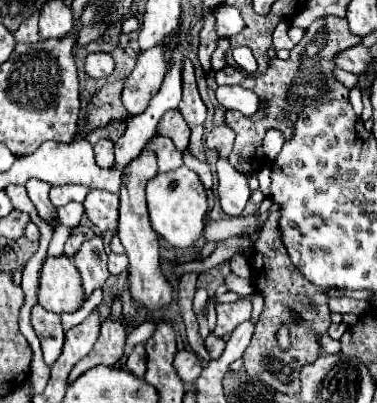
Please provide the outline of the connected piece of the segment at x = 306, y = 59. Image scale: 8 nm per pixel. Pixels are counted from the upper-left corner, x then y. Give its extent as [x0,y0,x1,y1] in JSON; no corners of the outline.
[215,16,361,174]

